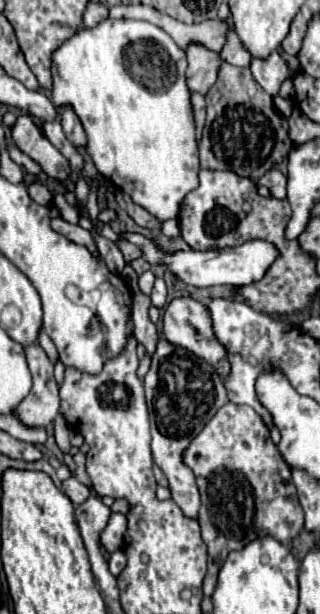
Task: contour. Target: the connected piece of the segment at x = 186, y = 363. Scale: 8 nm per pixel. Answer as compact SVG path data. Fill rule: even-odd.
M162 339L156 353L152 355L152 367L144 377L144 387L152 423L154 463L164 471L170 483L172 501L182 509L186 517L196 519L200 509L200 493L194 473L182 463L182 451L190 445L194 435L198 435L198 431L202 431L202 427L214 417L214 413L228 403L224 383L214 367L202 363L202 359L190 355L190 351L182 351L182 347L174 347L172 343L166 343L166 339Z

